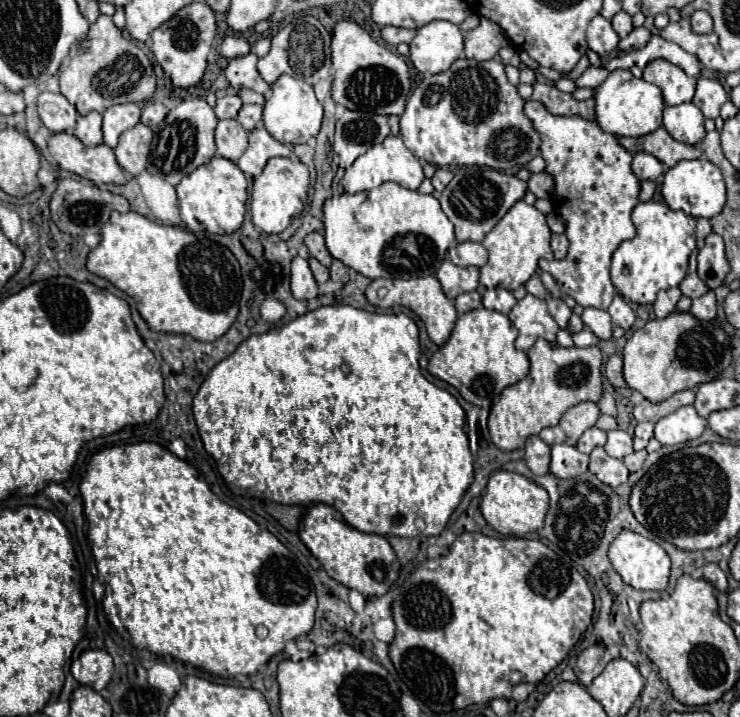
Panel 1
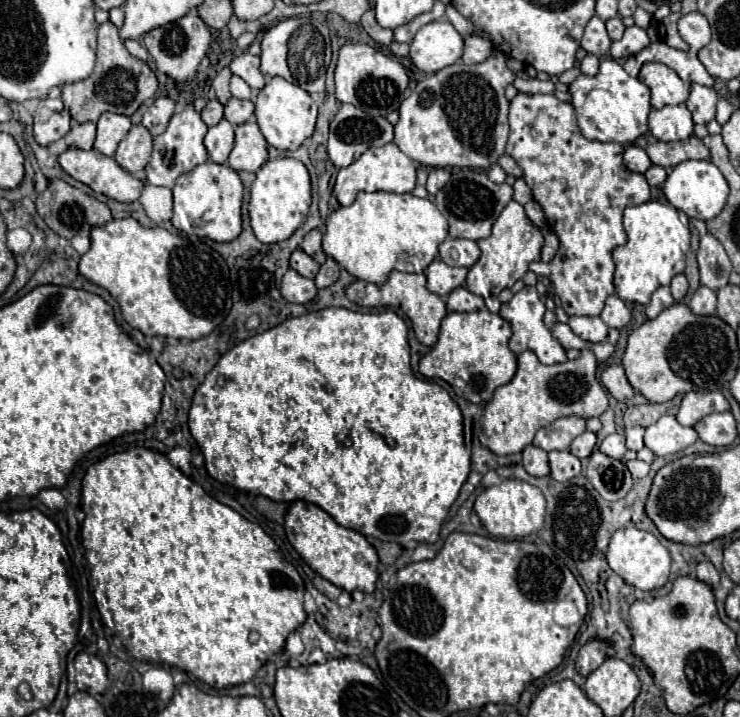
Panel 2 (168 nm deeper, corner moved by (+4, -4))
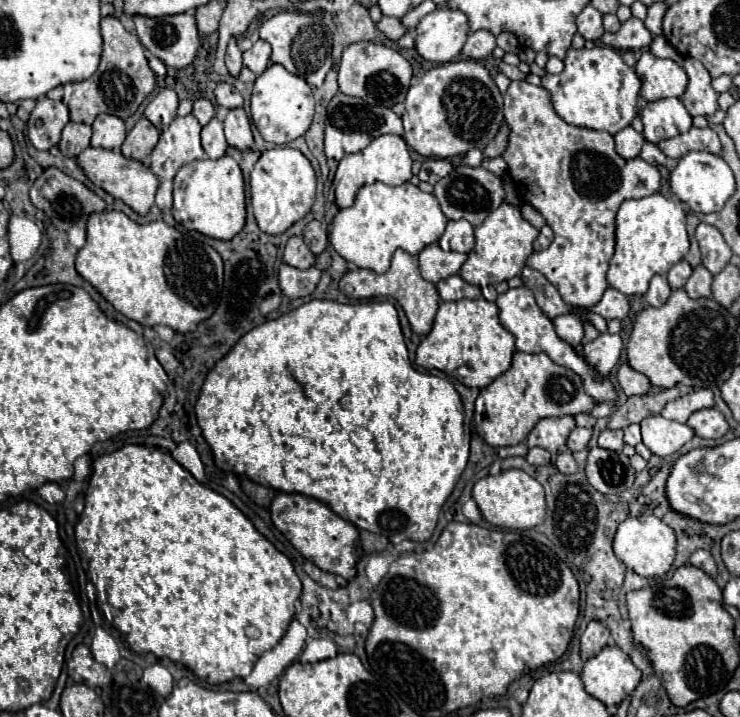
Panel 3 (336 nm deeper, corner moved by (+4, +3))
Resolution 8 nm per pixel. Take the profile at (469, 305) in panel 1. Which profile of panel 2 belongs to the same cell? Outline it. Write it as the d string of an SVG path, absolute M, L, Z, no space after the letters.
M455 288L447 298L449 312L475 312L483 308L485 308L483 298L477 294L471 294L467 288Z

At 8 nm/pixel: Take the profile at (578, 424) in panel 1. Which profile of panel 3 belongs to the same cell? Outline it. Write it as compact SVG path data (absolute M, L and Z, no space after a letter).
M545 417L531 429L527 447L543 447L549 453L557 453L565 445L571 429L575 429L573 417Z

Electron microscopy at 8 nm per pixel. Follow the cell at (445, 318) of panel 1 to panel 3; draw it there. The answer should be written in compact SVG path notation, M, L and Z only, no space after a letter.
M397 249L391 261L391 267L385 273L375 273L371 269L355 269L355 271L347 271L341 281L339 281L339 291L347 297L355 297L355 299L371 299L371 297L393 297L405 311L413 333L417 335L427 335L433 327L433 319L439 307L439 293L437 287L429 281L425 281L419 273L419 263L413 255L409 255L407 251Z

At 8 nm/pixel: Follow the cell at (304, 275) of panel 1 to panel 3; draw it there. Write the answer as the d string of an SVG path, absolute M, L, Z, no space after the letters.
M281 263L279 267L279 287L283 295L287 295L289 299L307 297L309 293L313 293L313 289L319 283L319 277L321 277L321 271L317 267L309 267L303 271L285 263Z

